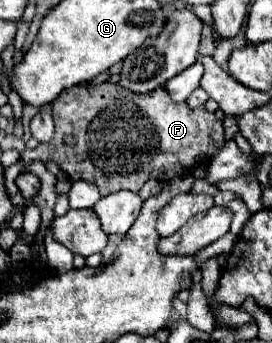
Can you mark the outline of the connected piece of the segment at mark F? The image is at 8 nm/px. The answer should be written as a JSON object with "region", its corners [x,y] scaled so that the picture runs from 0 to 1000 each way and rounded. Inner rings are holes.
{"region":[[[371,242],[371,248],[283,248],[261,259],[239,259],[210,294],[195,300],[195,347],[202,347],[202,388],[188,411],[143,417],[129,434],[92,434],[77,452],[85,464],[143,464],[173,469],[195,464],[261,528],[305,522],[342,539],[357,539],[371,569],[408,569],[423,557],[467,551],[467,557],[511,557],[526,534],[548,522],[585,528],[629,528],[643,516],[673,516],[710,499],[724,469],[776,464],[805,446],[805,434],[827,423],[820,405],[820,370],[813,347],[761,324],[746,306],[724,318],[695,318],[688,300],[643,300],[629,294],[621,271],[585,259],[563,259],[540,277],[482,271],[474,259],[452,259],[423,242]],[[239,394],[276,394],[283,417],[268,429],[232,417]]]}

